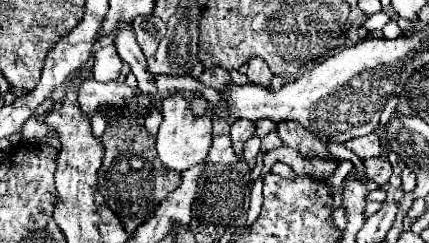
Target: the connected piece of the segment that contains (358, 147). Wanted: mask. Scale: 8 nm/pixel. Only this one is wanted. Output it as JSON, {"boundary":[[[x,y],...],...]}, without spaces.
{"boundary":[[[372,131],[370,135],[364,135],[360,139],[352,139],[348,143],[344,143],[350,151],[354,151],[360,159],[368,159],[368,157],[378,157],[382,153],[380,147],[380,139],[378,139],[378,131]]]}

